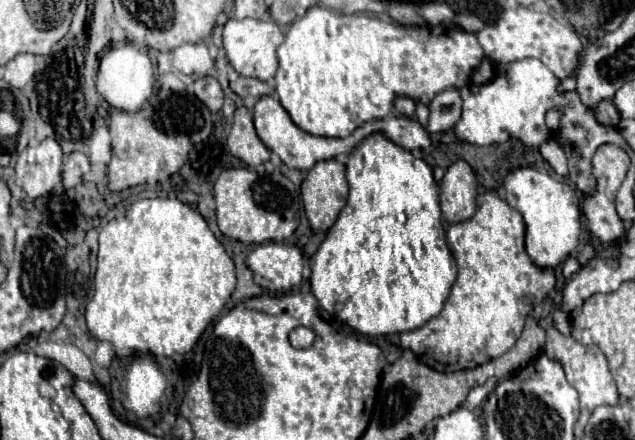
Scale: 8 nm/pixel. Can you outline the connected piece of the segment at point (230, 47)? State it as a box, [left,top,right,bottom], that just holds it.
[224,19,288,81]

